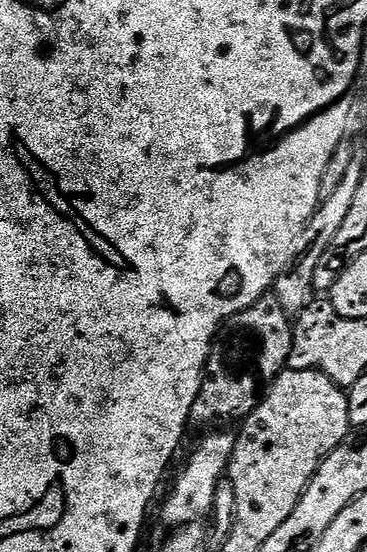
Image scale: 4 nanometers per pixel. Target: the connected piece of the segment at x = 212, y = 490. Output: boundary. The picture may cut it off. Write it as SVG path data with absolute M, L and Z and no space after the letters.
M211 431L208 437L201 438L191 458L184 463L183 470L176 475L163 501L163 521L170 527L190 527L202 522L202 517L210 515L215 505L215 496L219 493L219 484L224 484L236 439L234 432L219 432L223 431Z

